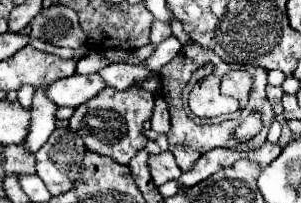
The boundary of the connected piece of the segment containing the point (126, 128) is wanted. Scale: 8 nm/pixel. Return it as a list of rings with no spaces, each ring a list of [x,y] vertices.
[[[135,86],[127,90],[103,88],[95,98],[75,108],[75,114],[69,120],[69,128],[83,138],[87,150],[101,156],[111,156],[119,164],[129,164],[129,160],[147,144],[147,138],[143,136],[143,122],[153,116],[153,106],[155,98],[147,90]]]

